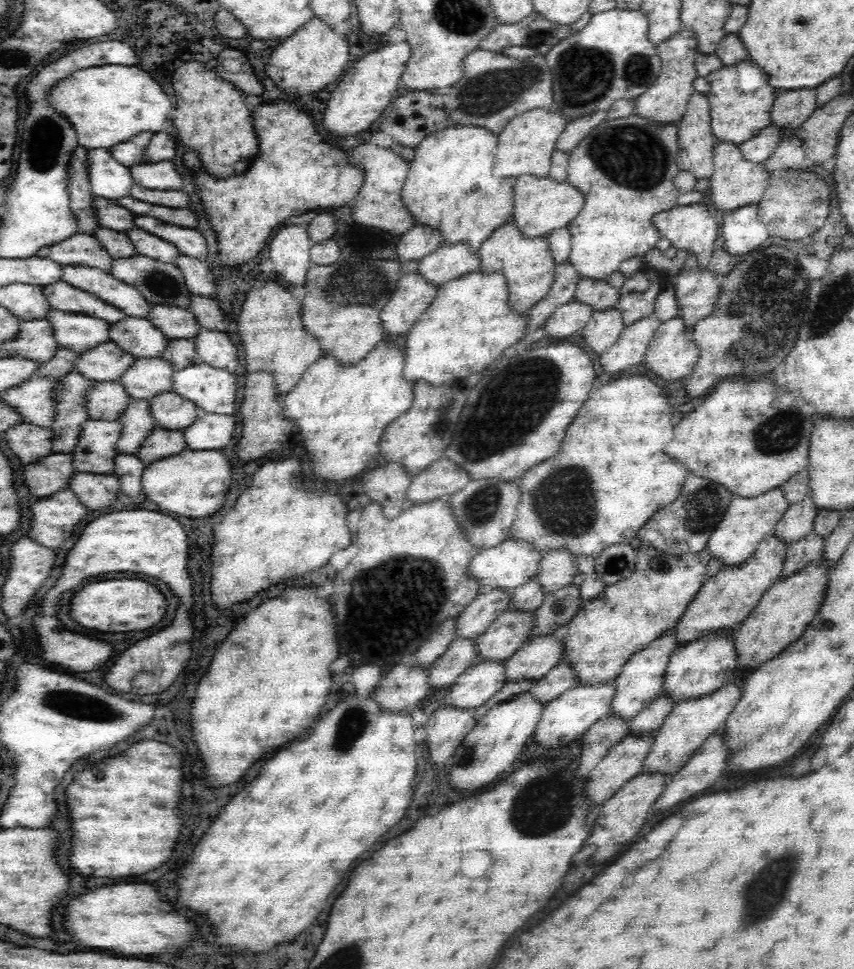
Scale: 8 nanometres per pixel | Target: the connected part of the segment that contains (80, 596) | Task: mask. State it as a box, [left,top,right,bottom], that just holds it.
[70,580,166,632]

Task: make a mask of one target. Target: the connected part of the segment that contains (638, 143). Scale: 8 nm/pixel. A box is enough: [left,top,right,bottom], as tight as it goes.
[567,114,680,280]

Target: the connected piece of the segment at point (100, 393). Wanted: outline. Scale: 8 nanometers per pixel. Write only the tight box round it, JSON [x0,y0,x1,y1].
[87,382,134,421]

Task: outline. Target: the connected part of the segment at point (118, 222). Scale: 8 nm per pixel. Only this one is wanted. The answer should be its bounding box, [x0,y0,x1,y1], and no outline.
[93,197,137,233]

